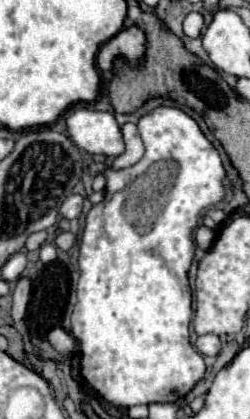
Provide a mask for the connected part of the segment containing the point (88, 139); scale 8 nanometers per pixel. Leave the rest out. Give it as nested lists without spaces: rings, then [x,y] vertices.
[[[82,107],[66,119],[66,125],[70,139],[74,139],[74,143],[90,155],[118,157],[124,151],[120,125],[108,111]]]

